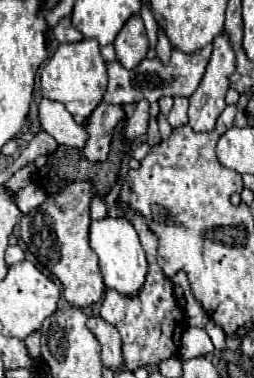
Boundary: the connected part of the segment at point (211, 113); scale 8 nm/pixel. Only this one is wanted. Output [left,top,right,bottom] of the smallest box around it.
[189,33,235,131]

